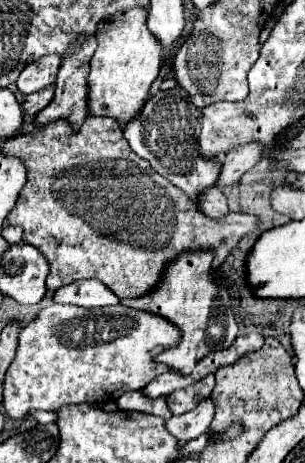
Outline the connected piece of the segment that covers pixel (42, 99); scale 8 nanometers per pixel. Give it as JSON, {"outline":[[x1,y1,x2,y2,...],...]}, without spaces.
{"outline":[[52,84,52,86,46,86,46,88,40,90,40,92,28,94,26,100,24,100,24,104,22,104,24,112,26,112,26,114,38,114,40,110,44,110,44,108,52,102,52,98,54,98,54,90,56,90,56,86]]}

